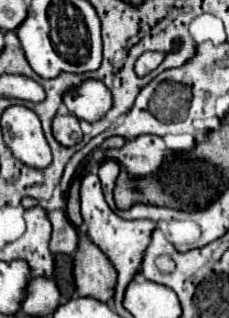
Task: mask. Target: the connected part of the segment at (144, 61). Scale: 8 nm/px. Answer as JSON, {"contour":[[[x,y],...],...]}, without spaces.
{"contour":[[[144,52],[138,60],[136,60],[136,74],[138,76],[144,76],[148,74],[150,70],[154,70],[160,62],[162,62],[162,54],[160,52]]]}

